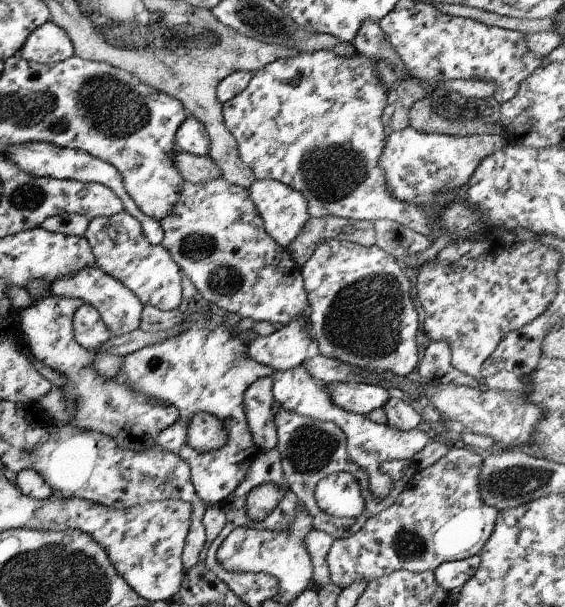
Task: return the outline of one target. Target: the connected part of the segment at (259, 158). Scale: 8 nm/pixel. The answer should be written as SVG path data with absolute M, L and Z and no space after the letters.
M327 49L313 51L313 53L298 53L288 58L275 59L265 65L265 67L254 72L251 79L249 79L249 83L247 83L241 93L222 103L221 113L223 123L236 141L237 155L241 163L244 163L251 169L254 179L278 181L279 183L283 183L283 185L288 185L291 189L297 191L297 193L301 193L303 199L305 199L305 203L307 203L308 217L319 218L329 215L371 223L375 220L387 219L433 240L435 237L433 237L431 227L429 227L431 218L428 218L419 206L407 205L403 201L397 201L395 197L391 197L391 193L385 189L385 179L383 179L381 167L377 165L379 153L383 149L384 140L388 134L386 122L383 120L382 115L390 94L387 93L388 88L383 87L383 83L379 81L375 65L377 65L377 61L371 58L359 54L351 55L351 57L341 57L341 55L337 55L337 53L333 53L333 51L328 51Z

